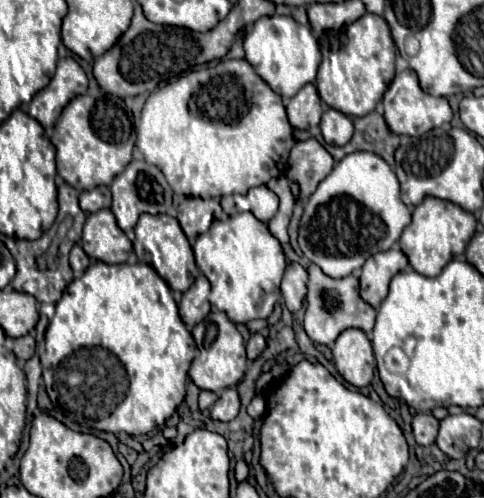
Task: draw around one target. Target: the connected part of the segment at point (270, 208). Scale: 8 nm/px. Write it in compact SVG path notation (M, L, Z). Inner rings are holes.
M264 184L250 188L242 198L246 200L246 210L250 210L264 224L268 224L278 210L278 196Z

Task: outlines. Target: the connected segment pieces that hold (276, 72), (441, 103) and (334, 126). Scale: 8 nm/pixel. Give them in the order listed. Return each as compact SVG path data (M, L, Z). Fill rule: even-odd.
M262 16L256 20L244 36L244 52L254 72L284 100L292 98L304 84L316 80L316 70L322 60L310 28L298 24L292 16Z
M410 68L396 74L396 78L392 80L392 84L388 86L388 90L384 94L382 104L384 104L384 118L388 120L388 126L392 128L392 132L396 132L396 134L422 136L422 134L430 132L432 128L440 128L442 124L452 120L452 108L450 108L448 100L426 94L418 84L416 72Z
M328 108L324 114L322 114L322 122L320 122L320 128L322 128L322 136L328 144L334 144L334 146L344 146L352 134L354 134L354 124L352 120L334 110L334 108Z

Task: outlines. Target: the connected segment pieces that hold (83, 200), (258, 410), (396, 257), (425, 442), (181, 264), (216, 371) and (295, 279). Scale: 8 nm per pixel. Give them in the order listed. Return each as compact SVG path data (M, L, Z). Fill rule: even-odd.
M98 186L94 190L86 190L80 194L80 208L86 214L98 212L102 208L110 208L110 188L108 186Z
M254 396L252 402L248 404L248 414L252 418L260 418L264 414L264 410L266 410L266 398L264 396Z
M390 248L386 252L378 252L366 260L360 274L360 296L372 304L380 306L380 302L388 296L388 284L400 270L408 268L408 258L402 250Z
M416 414L412 420L412 430L414 430L414 438L418 444L422 446L430 446L436 440L438 434L438 420L432 414Z
M142 214L135 227L133 249L140 262L150 264L158 274L168 282L168 286L176 292L184 292L190 288L201 273L196 265L194 254L178 220L167 214Z
M212 310L200 324L194 326L192 336L196 340L196 346L200 354L194 358L190 366L190 378L200 390L212 390L212 392L222 392L224 388L236 386L248 366L248 358L244 352L244 340L238 328L228 320L228 316L220 310Z
M290 262L286 266L284 278L282 278L282 296L290 312L296 312L302 306L306 280L308 280L308 272L298 262Z

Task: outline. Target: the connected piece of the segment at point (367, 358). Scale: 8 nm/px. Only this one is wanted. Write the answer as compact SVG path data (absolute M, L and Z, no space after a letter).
M356 328L344 330L334 342L332 354L338 372L348 384L356 388L370 384L376 370L376 360L372 354L372 344L364 332Z

